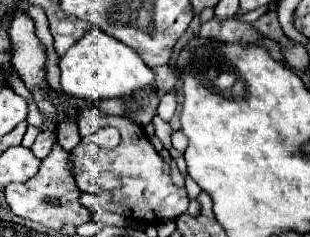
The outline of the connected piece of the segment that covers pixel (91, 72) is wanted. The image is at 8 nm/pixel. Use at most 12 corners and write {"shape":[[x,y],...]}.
{"shape":[[92,28],[60,60],[74,98],[126,98],[154,72]]}

